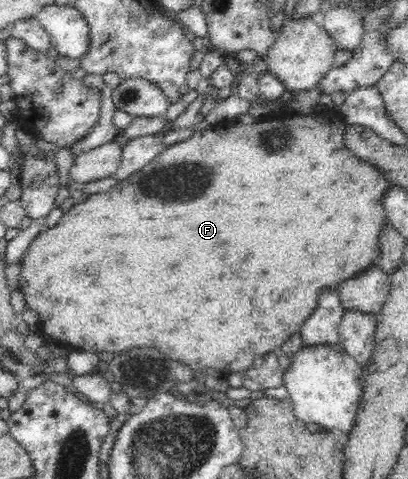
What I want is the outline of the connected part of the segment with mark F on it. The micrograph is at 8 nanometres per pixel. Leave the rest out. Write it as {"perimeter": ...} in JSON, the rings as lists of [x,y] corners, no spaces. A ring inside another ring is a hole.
{"perimeter":[[[331,102],[324,107],[316,114],[298,114],[294,117],[284,114],[262,122],[258,122],[249,113],[242,113],[233,122],[223,122],[195,131],[185,140],[164,148],[140,171],[119,181],[113,188],[90,194],[83,203],[78,202],[64,212],[54,227],[42,231],[30,242],[29,249],[20,259],[22,267],[17,290],[25,295],[27,309],[36,311],[40,321],[44,321],[42,333],[46,337],[68,343],[76,347],[76,350],[90,353],[100,353],[100,349],[108,349],[108,353],[120,353],[136,345],[156,345],[160,353],[172,353],[174,361],[184,361],[194,371],[220,369],[228,375],[242,374],[262,356],[278,351],[290,335],[300,332],[305,321],[312,315],[318,305],[322,287],[338,286],[340,282],[356,277],[369,265],[376,263],[380,251],[379,235],[383,225],[388,222],[383,208],[383,195],[392,183],[375,165],[362,161],[346,149],[343,131],[347,124],[344,115],[340,113],[340,106]],[[112,237],[118,237],[116,243],[120,245],[104,245],[112,243]]]}

